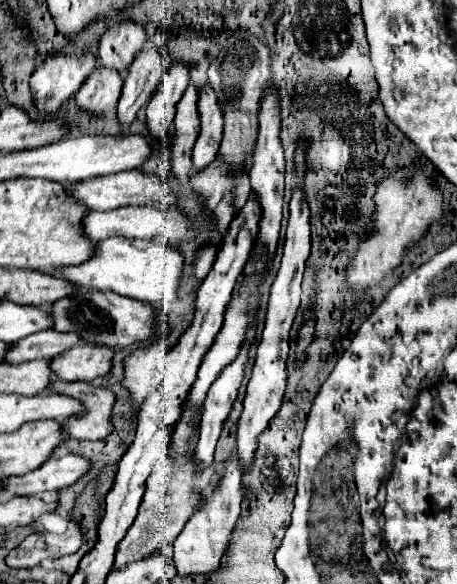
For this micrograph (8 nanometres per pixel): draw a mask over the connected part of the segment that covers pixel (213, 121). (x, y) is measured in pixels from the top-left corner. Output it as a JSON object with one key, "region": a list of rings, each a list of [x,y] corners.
{"region":[[[209,85],[203,89],[203,95],[199,97],[199,119],[201,129],[191,155],[193,171],[201,171],[203,167],[207,167],[207,163],[211,163],[217,157],[223,133],[223,111],[217,105],[217,97]]]}

